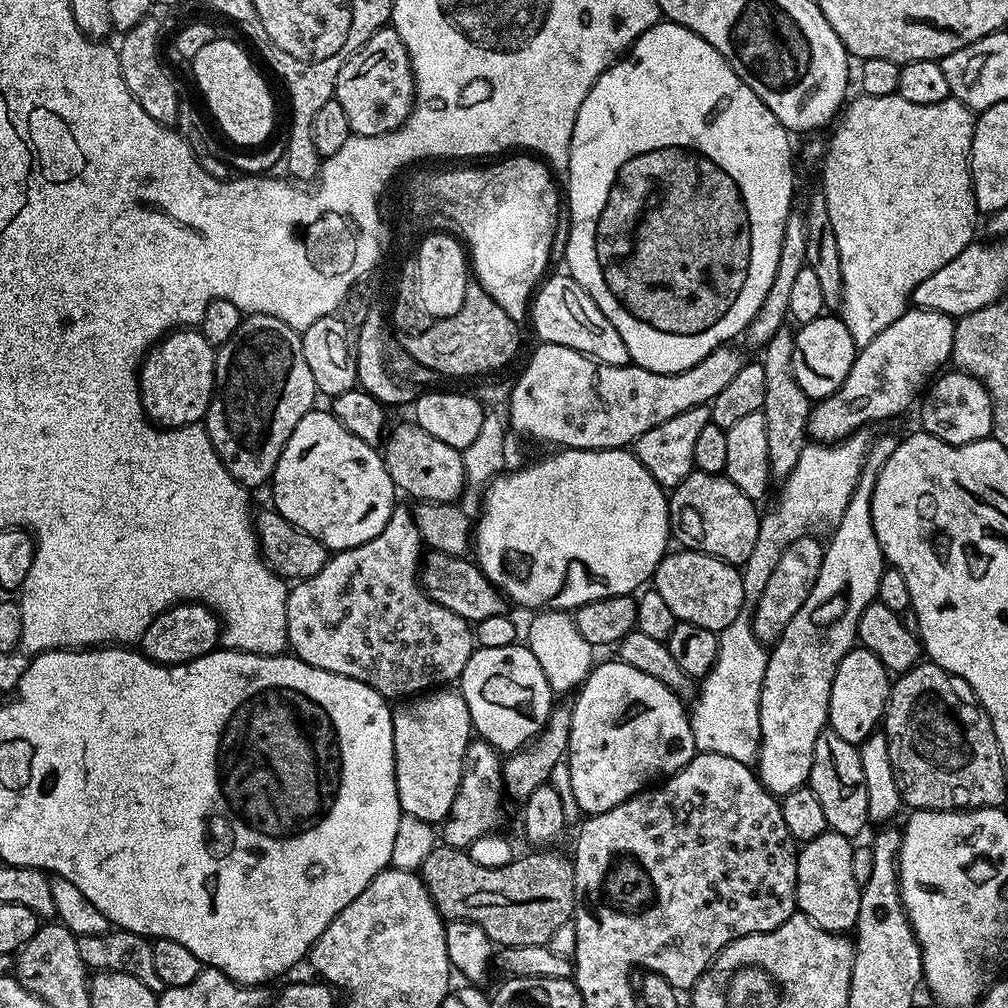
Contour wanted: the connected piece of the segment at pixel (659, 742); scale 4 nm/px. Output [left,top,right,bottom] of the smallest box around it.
[566,658,696,816]

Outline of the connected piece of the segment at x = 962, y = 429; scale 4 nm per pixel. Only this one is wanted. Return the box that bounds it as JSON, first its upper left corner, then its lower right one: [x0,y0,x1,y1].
[918,370,992,444]

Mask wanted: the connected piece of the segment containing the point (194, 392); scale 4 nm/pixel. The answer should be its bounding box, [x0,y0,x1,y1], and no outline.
[140,330,217,428]

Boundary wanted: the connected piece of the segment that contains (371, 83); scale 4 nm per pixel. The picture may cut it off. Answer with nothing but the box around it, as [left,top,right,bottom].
[334,26,416,136]

